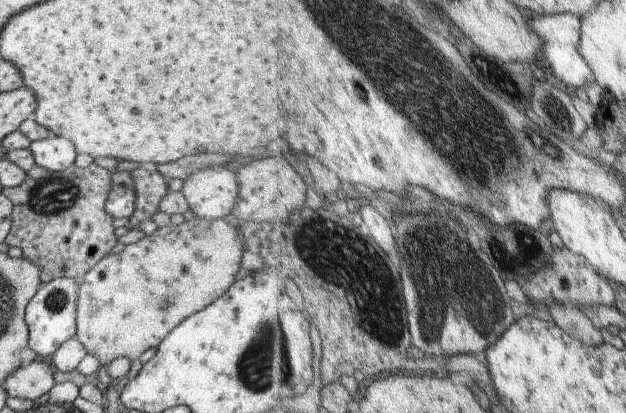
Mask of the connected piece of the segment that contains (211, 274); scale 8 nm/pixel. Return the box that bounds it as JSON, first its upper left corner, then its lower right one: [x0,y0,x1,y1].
[75,217,251,366]

